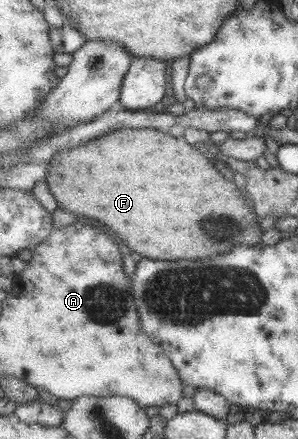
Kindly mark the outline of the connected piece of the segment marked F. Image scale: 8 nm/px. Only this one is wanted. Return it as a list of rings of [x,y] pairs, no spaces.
[[[122,127],[122,129],[114,129],[114,131],[108,131],[104,133],[104,137],[95,137],[86,141],[86,143],[80,143],[72,149],[64,151],[56,151],[52,157],[50,157],[48,164],[46,164],[46,186],[48,186],[48,192],[54,196],[56,200],[56,207],[70,213],[74,211],[74,215],[84,215],[84,217],[92,217],[92,219],[98,219],[100,223],[104,223],[106,227],[112,229],[120,239],[124,239],[124,243],[136,251],[138,255],[142,257],[148,257],[148,259],[206,259],[206,257],[214,257],[214,255],[222,255],[226,251],[230,251],[232,247],[236,246],[256,246],[259,245],[260,230],[259,220],[254,216],[252,209],[244,203],[240,190],[236,188],[236,185],[232,180],[226,180],[220,174],[217,168],[215,168],[213,161],[207,159],[198,150],[195,145],[189,144],[183,137],[173,137],[169,135],[166,130],[157,130],[154,128],[148,129],[136,129],[130,127]]]

